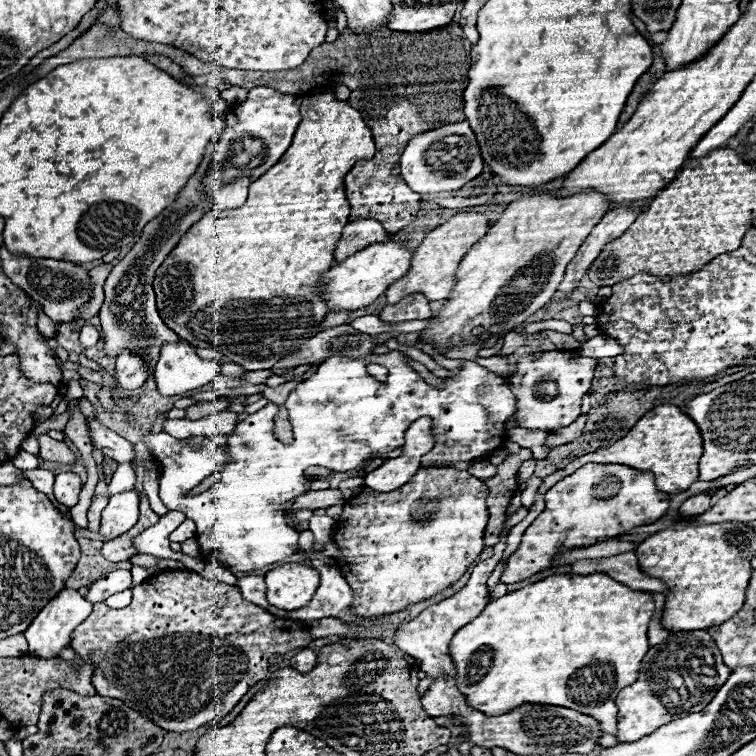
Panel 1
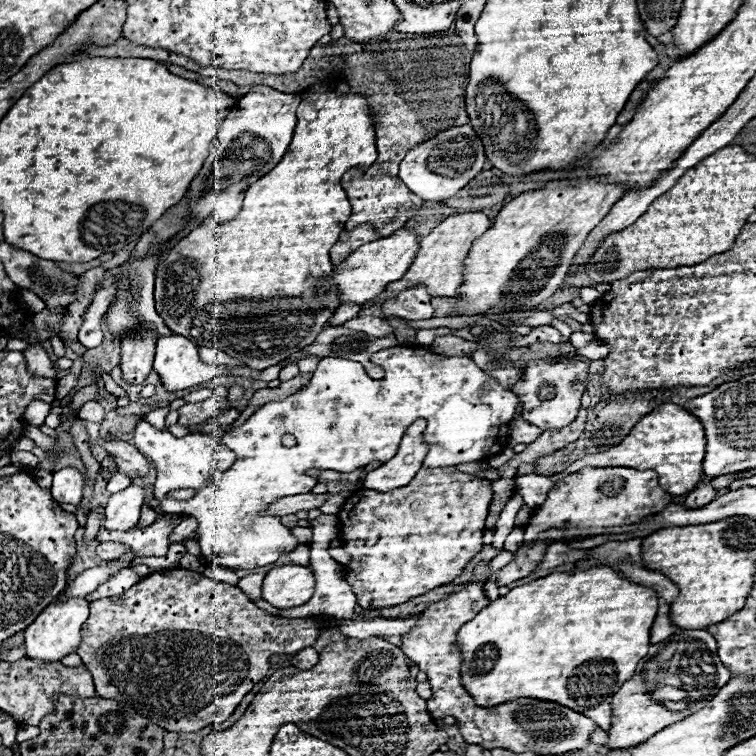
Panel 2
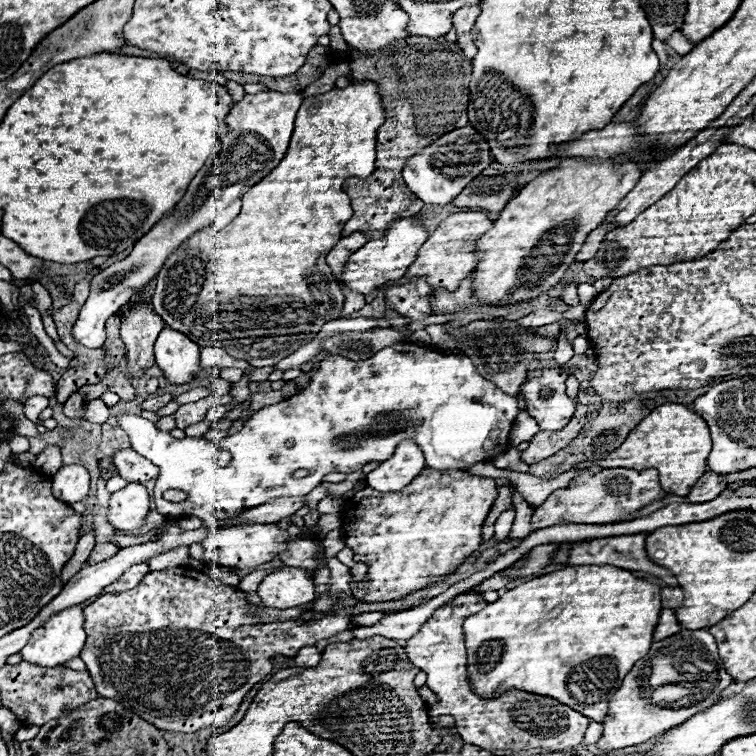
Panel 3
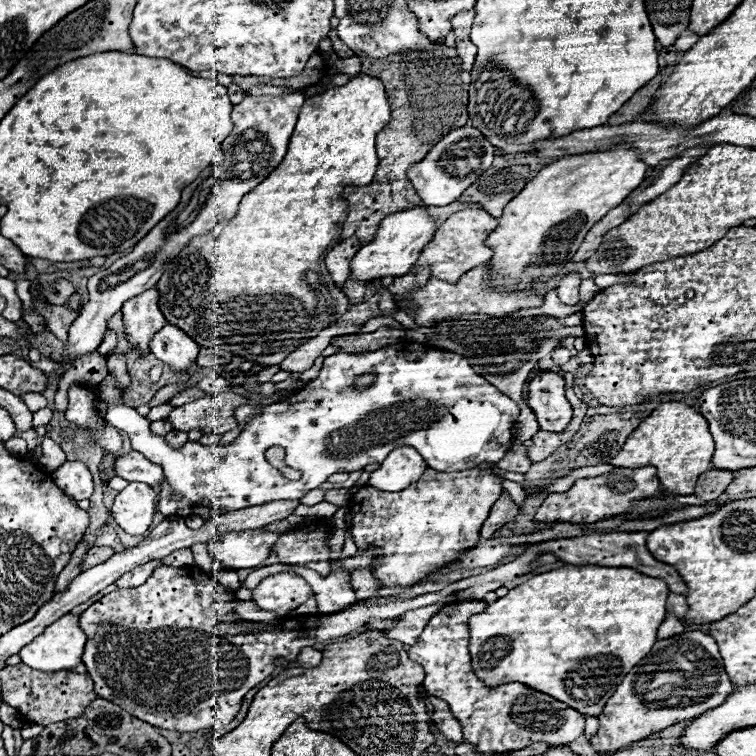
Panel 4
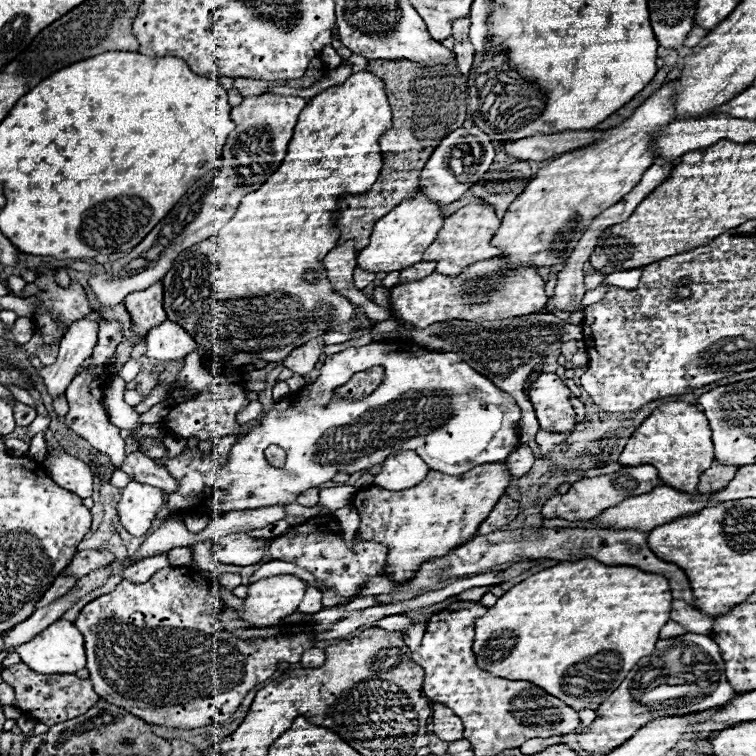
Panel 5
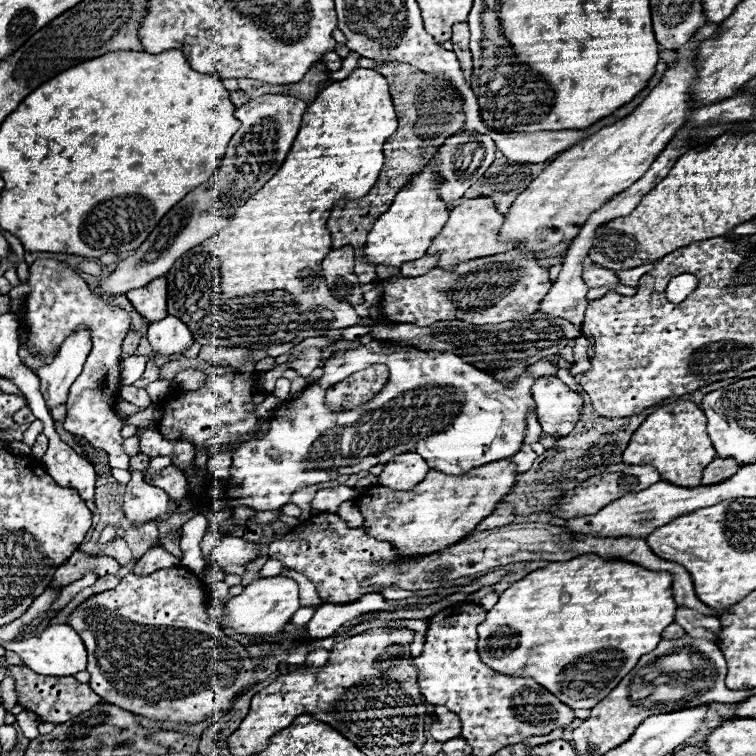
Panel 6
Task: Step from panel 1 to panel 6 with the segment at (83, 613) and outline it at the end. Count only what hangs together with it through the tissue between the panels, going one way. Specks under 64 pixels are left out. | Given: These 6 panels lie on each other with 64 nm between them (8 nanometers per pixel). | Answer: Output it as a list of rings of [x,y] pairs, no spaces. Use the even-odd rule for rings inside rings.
[[[54,624],[26,642],[10,642],[8,650],[16,650],[24,662],[52,662],[52,676],[74,676],[86,670],[86,648],[80,636],[66,624]]]

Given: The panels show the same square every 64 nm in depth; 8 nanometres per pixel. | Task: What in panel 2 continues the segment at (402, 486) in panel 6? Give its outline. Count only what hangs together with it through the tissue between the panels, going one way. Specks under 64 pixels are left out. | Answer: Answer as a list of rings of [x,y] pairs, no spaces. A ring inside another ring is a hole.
[[[416,420],[406,430],[406,436],[402,438],[396,456],[384,462],[380,468],[368,472],[364,486],[378,492],[390,492],[406,486],[422,468],[422,462],[428,452],[422,440],[422,432],[424,432],[424,420]]]

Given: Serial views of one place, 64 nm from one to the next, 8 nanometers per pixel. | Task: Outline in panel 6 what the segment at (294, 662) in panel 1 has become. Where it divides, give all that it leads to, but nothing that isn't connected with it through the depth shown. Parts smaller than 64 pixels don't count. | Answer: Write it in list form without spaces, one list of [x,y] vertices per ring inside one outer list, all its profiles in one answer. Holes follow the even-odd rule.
[[[318,648],[318,650],[314,650],[314,652],[310,652],[308,656],[306,656],[306,666],[324,666],[326,662],[328,662],[328,658],[330,658],[330,652],[328,650],[324,650],[324,648]]]

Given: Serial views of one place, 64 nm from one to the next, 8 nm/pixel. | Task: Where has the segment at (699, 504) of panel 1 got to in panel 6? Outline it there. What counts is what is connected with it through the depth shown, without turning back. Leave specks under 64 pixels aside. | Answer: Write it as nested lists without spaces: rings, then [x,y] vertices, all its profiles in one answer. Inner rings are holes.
[[[714,458],[706,468],[704,468],[704,478],[702,484],[708,482],[722,482],[724,478],[730,478],[740,470],[742,464],[738,464],[734,458]]]

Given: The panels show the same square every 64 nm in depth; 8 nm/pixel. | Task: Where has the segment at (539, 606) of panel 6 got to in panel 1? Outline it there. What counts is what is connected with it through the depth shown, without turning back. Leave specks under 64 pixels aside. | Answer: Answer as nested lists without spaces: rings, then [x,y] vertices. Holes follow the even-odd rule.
[[[552,574],[492,600],[478,618],[456,632],[450,642],[450,654],[458,668],[456,684],[466,694],[468,704],[488,716],[504,714],[524,702],[554,704],[592,716],[606,734],[616,734],[614,698],[638,678],[640,662],[650,648],[646,632],[652,614],[654,598],[650,592],[630,590],[608,574]]]

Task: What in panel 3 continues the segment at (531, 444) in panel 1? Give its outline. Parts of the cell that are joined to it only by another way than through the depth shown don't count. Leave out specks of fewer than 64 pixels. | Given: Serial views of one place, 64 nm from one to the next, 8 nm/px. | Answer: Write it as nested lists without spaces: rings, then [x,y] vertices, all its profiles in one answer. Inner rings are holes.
[[[522,410],[520,416],[516,418],[514,426],[512,426],[512,434],[510,434],[510,446],[518,446],[520,442],[530,442],[534,438],[534,434],[538,432],[538,424],[536,420]]]

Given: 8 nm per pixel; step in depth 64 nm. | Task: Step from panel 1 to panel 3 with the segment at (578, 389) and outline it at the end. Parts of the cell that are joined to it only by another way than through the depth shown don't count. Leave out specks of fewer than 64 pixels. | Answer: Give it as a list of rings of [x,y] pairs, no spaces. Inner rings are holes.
[[[538,368],[530,370],[526,384],[520,388],[520,394],[526,402],[526,410],[536,418],[540,430],[562,430],[576,404],[566,396],[566,378],[572,372],[566,368]]]

